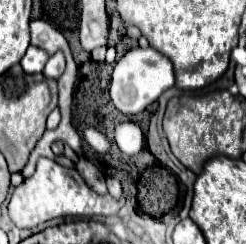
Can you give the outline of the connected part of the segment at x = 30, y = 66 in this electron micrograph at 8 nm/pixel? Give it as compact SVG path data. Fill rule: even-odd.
M32 45L32 47L26 51L26 55L22 57L20 65L22 65L22 69L24 69L26 73L42 73L48 57L50 57L48 53L44 53L40 47L34 47L34 45Z

